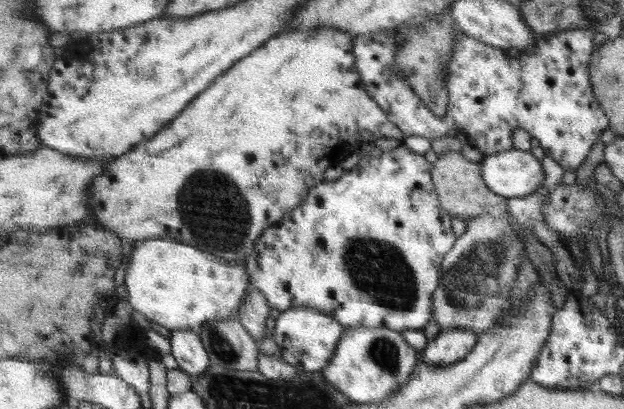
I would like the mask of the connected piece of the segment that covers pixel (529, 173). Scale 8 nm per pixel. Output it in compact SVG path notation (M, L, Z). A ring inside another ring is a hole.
M511 148L506 152L485 155L481 160L482 178L495 194L505 198L529 197L546 184L543 163L530 151Z

